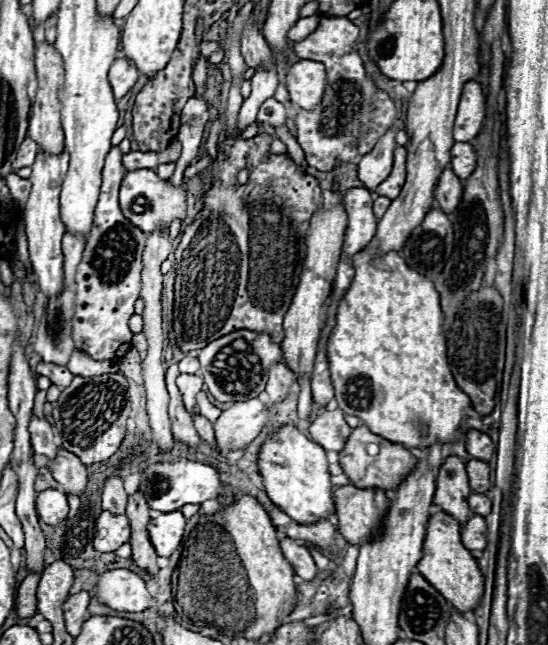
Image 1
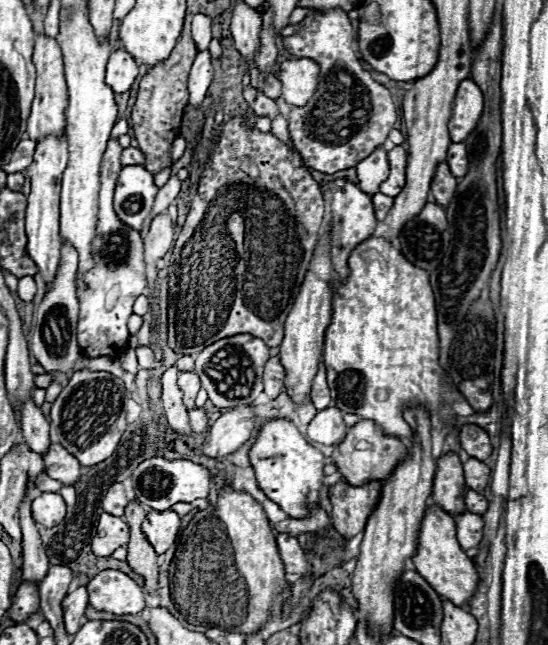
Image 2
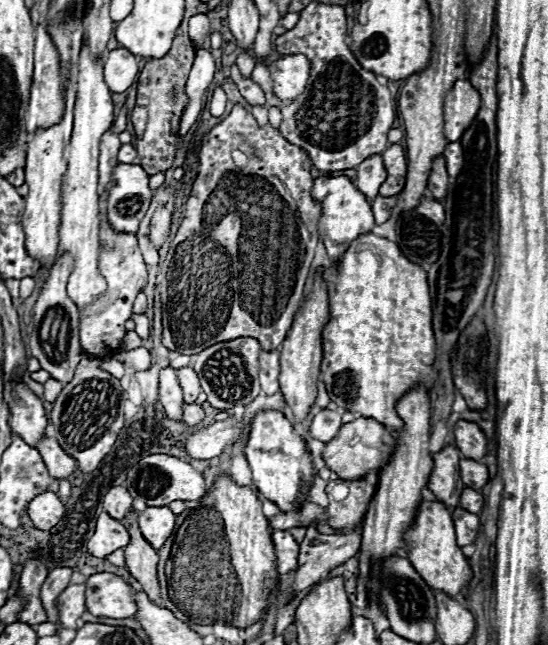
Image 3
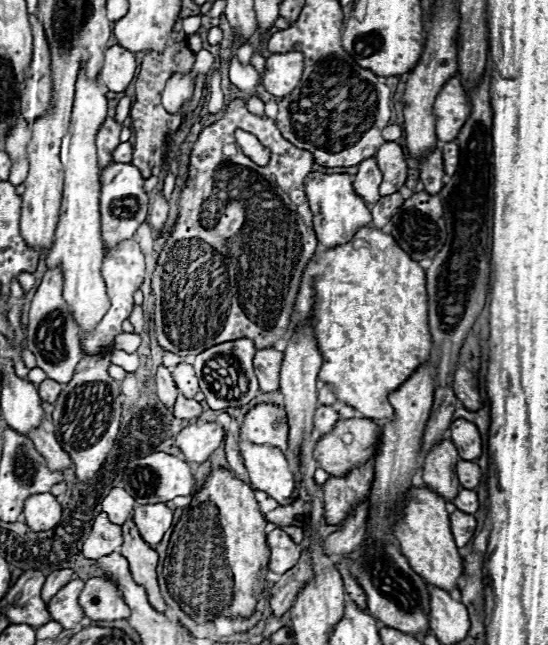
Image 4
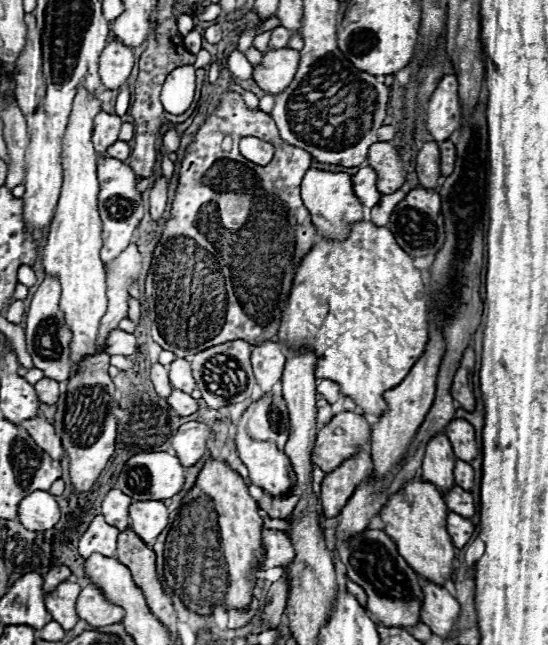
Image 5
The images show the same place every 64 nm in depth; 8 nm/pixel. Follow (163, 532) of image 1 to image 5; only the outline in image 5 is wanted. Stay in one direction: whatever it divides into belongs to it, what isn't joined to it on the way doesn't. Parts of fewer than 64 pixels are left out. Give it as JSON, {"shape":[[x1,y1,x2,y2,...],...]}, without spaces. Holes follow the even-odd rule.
{"shape":[[160,500,132,502,130,504,130,518,132,518,132,528,136,530,136,534,146,544,150,544,168,526,168,508]]}

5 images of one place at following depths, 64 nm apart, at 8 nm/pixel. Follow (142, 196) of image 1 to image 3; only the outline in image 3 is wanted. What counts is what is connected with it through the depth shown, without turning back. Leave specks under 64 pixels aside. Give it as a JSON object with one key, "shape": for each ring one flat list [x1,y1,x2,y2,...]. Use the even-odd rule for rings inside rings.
{"shape":[[118,164,114,170,114,180,108,196,108,220,118,232,136,232,140,220,144,218,154,190,148,186,148,174,138,164]]}

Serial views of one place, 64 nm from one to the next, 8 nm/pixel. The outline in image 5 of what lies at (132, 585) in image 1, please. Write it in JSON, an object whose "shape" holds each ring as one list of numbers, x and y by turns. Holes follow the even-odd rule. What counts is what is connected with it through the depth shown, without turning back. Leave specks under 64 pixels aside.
{"shape":[[92,582,80,592,76,602,76,612,82,620,86,620,92,626,108,626,124,618,124,608,112,604,104,596,104,592]]}

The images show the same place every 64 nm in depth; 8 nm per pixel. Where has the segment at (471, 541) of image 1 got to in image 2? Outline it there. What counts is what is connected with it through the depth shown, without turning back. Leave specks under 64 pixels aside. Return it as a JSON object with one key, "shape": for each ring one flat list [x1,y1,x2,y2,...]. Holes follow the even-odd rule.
{"shape":[[464,512,464,514,454,516,454,518,456,518,456,526,458,526,458,542,460,542,460,546,464,550,478,548,480,542,482,542,482,528,484,528,482,516,472,514,472,512]]}

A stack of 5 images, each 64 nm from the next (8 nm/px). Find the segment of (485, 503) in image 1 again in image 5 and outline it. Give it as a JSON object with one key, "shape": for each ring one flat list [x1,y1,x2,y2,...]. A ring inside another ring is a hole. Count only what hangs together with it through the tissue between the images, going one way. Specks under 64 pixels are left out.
{"shape":[[454,486,452,490,444,492,444,500,446,500,446,506,448,506,452,512,456,512,456,514,460,514,460,516,464,516,464,518,474,516,474,512,476,512,472,494,470,494,468,490,460,488,460,486]]}

